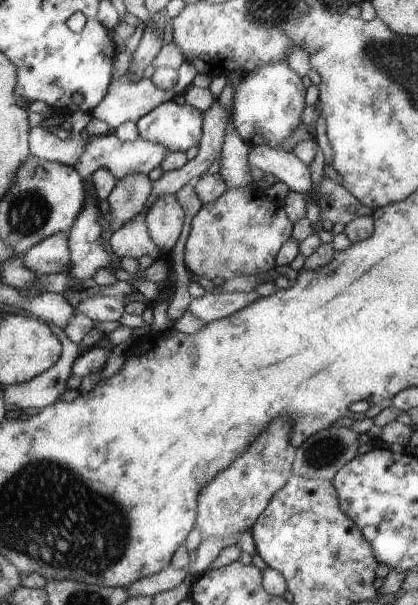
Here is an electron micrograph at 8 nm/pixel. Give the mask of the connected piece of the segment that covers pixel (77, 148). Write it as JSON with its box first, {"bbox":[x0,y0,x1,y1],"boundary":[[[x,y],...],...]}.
{"bbox":[30,125,89,164],"boundary":[[[37,125],[30,132],[31,150],[34,157],[48,161],[74,164],[84,156],[89,137],[85,133],[71,134],[71,139],[63,142],[48,129]]]}

